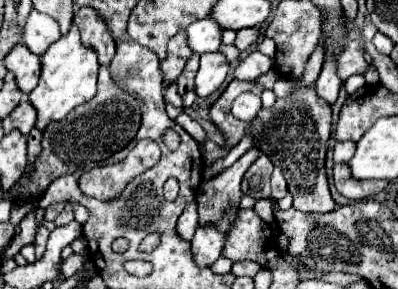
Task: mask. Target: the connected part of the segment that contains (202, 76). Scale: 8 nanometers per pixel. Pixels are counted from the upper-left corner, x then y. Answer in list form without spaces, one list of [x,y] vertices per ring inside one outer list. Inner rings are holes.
[[[202,53],[200,55],[200,69],[196,75],[196,93],[200,97],[208,97],[214,93],[226,79],[230,71],[230,61],[224,59],[224,53]]]

